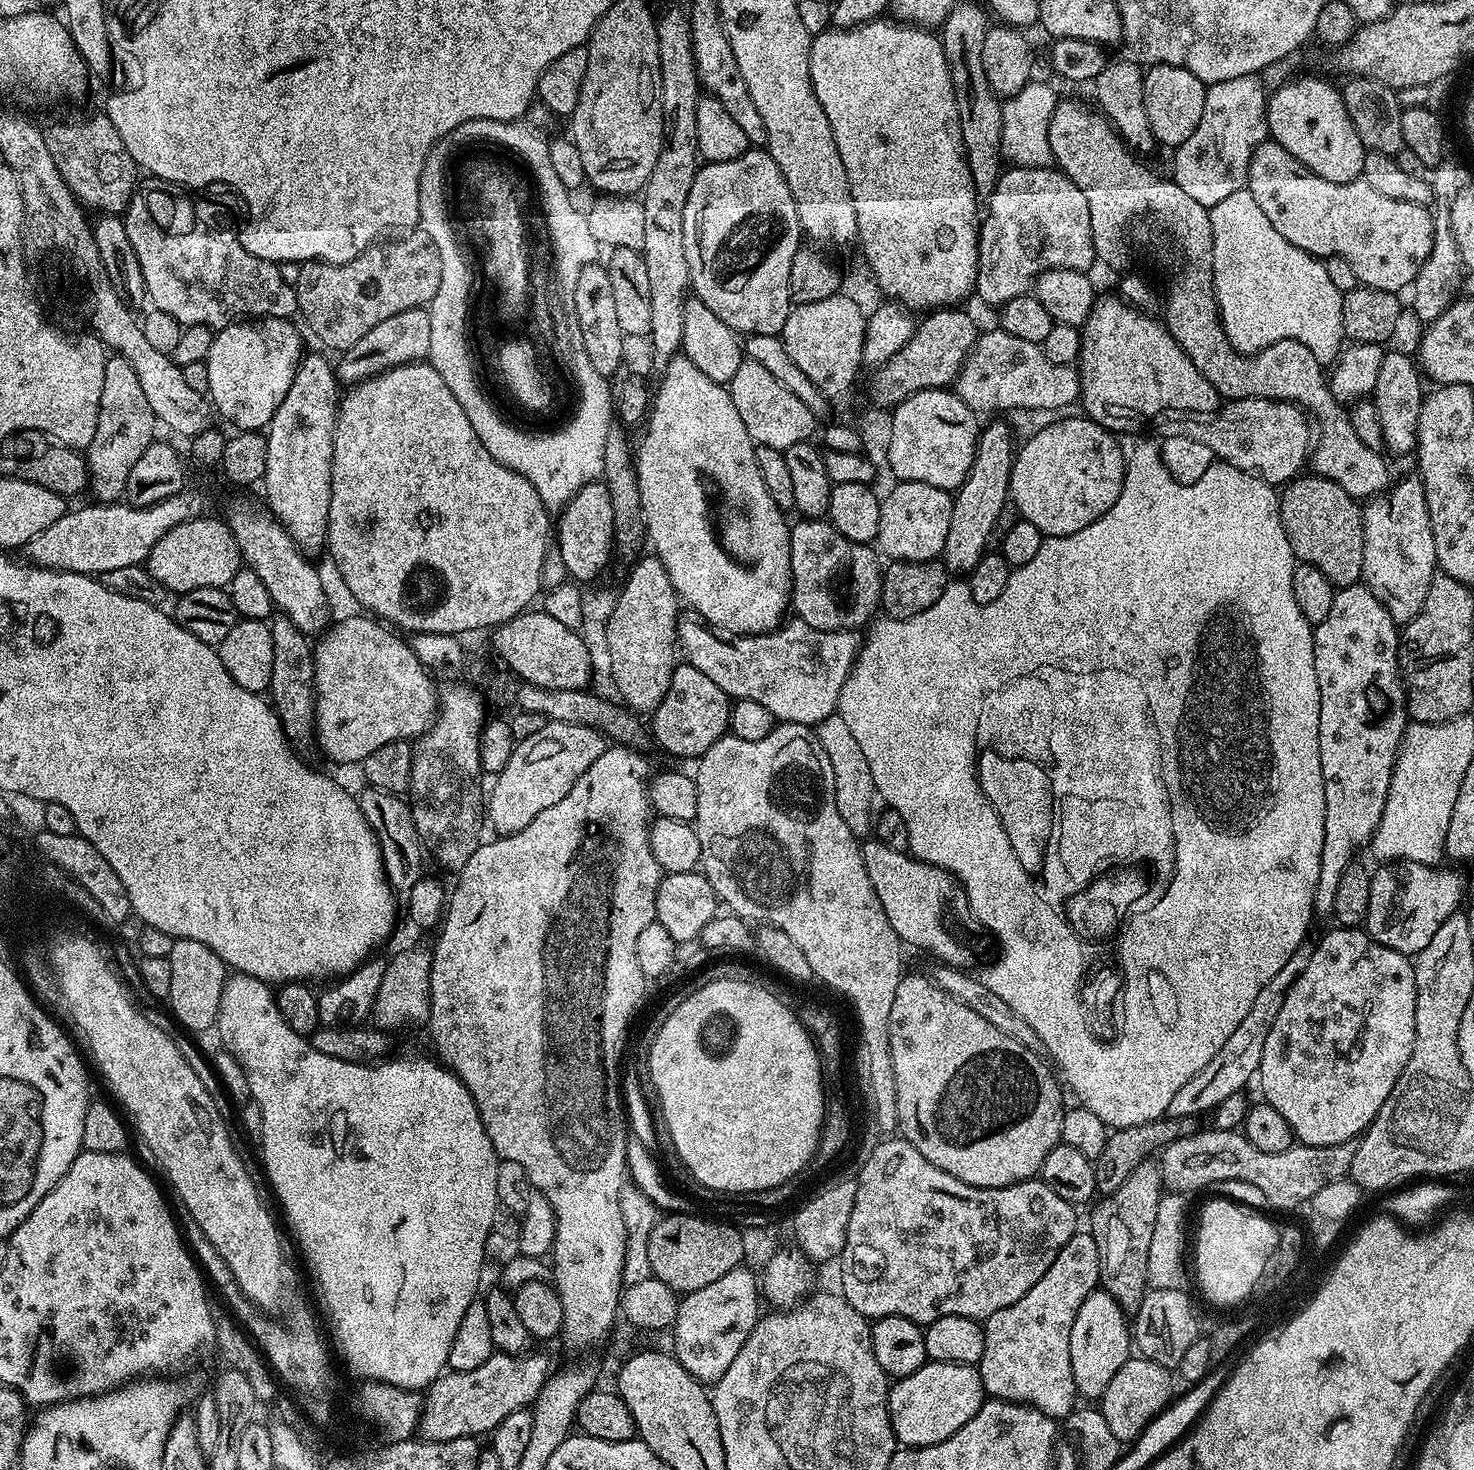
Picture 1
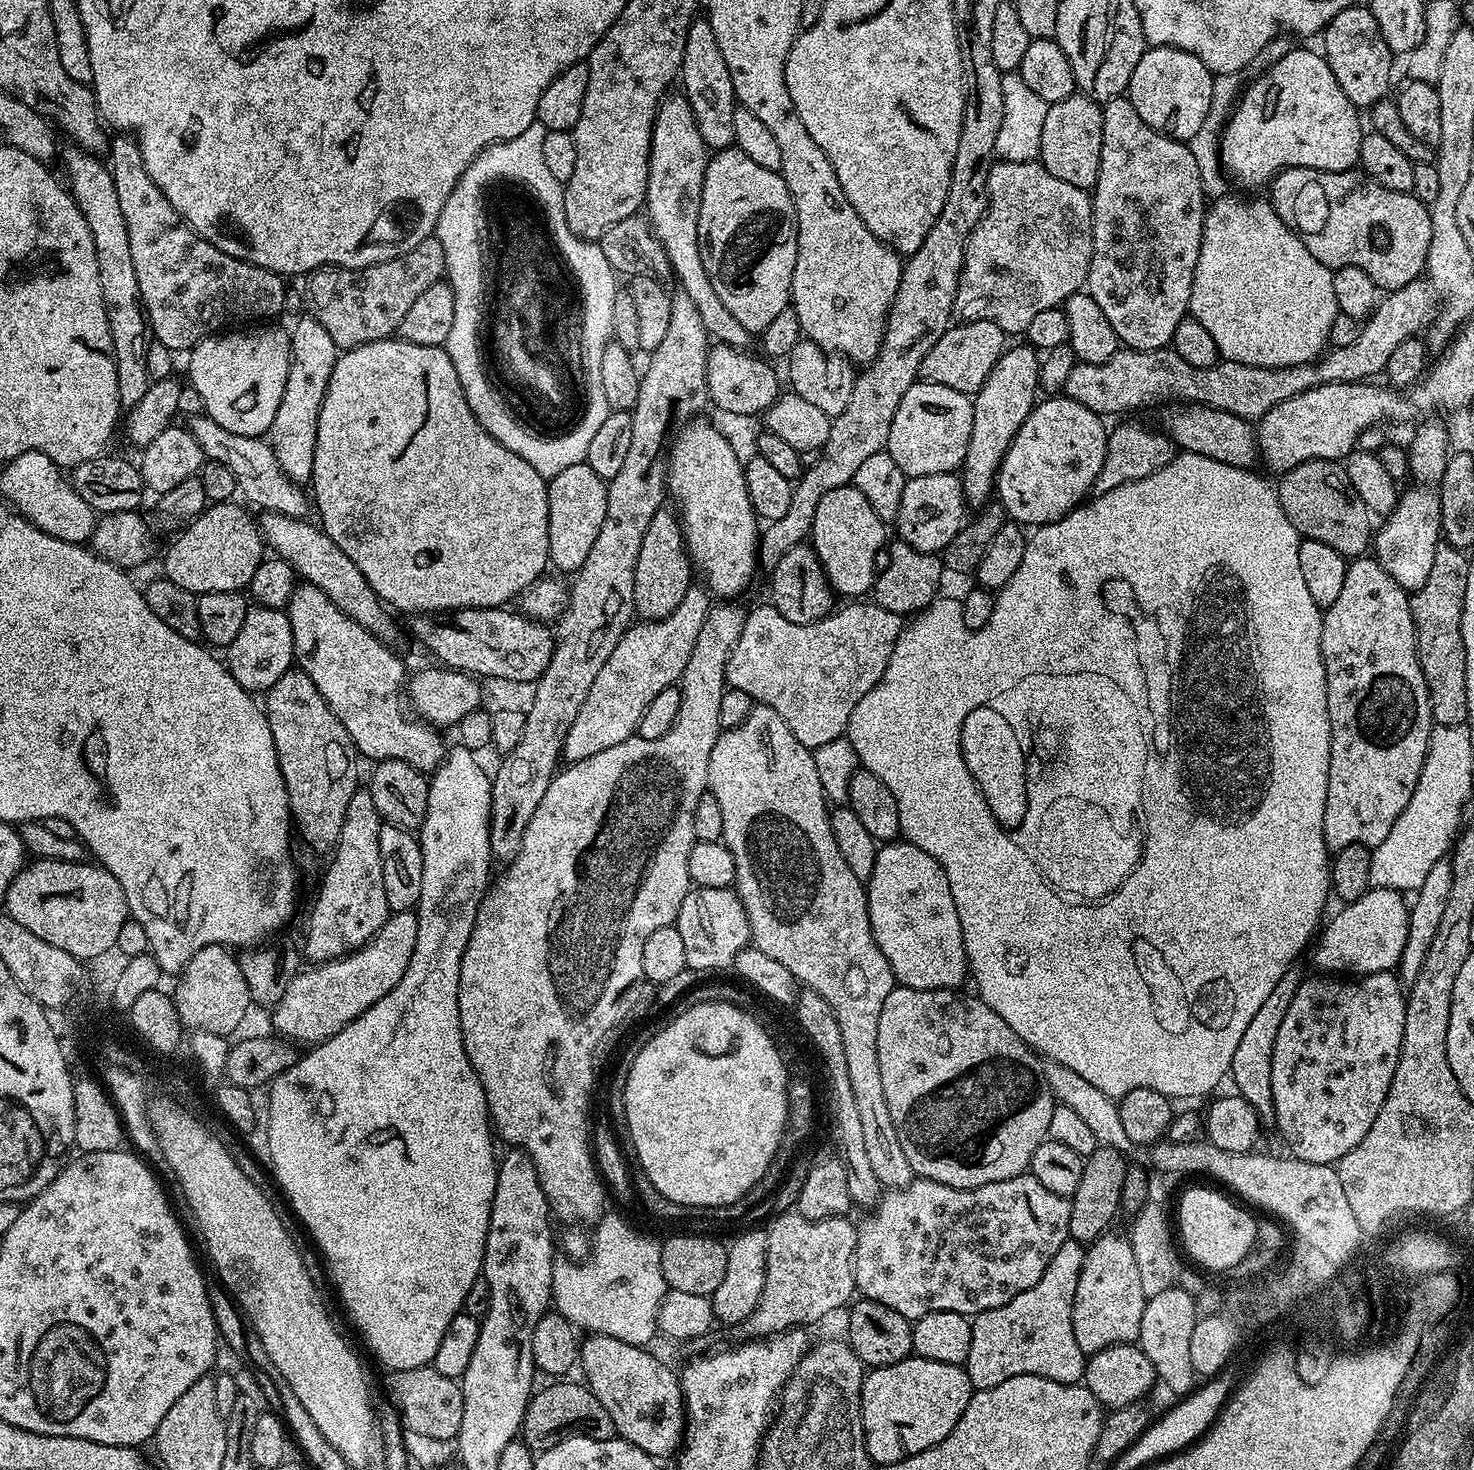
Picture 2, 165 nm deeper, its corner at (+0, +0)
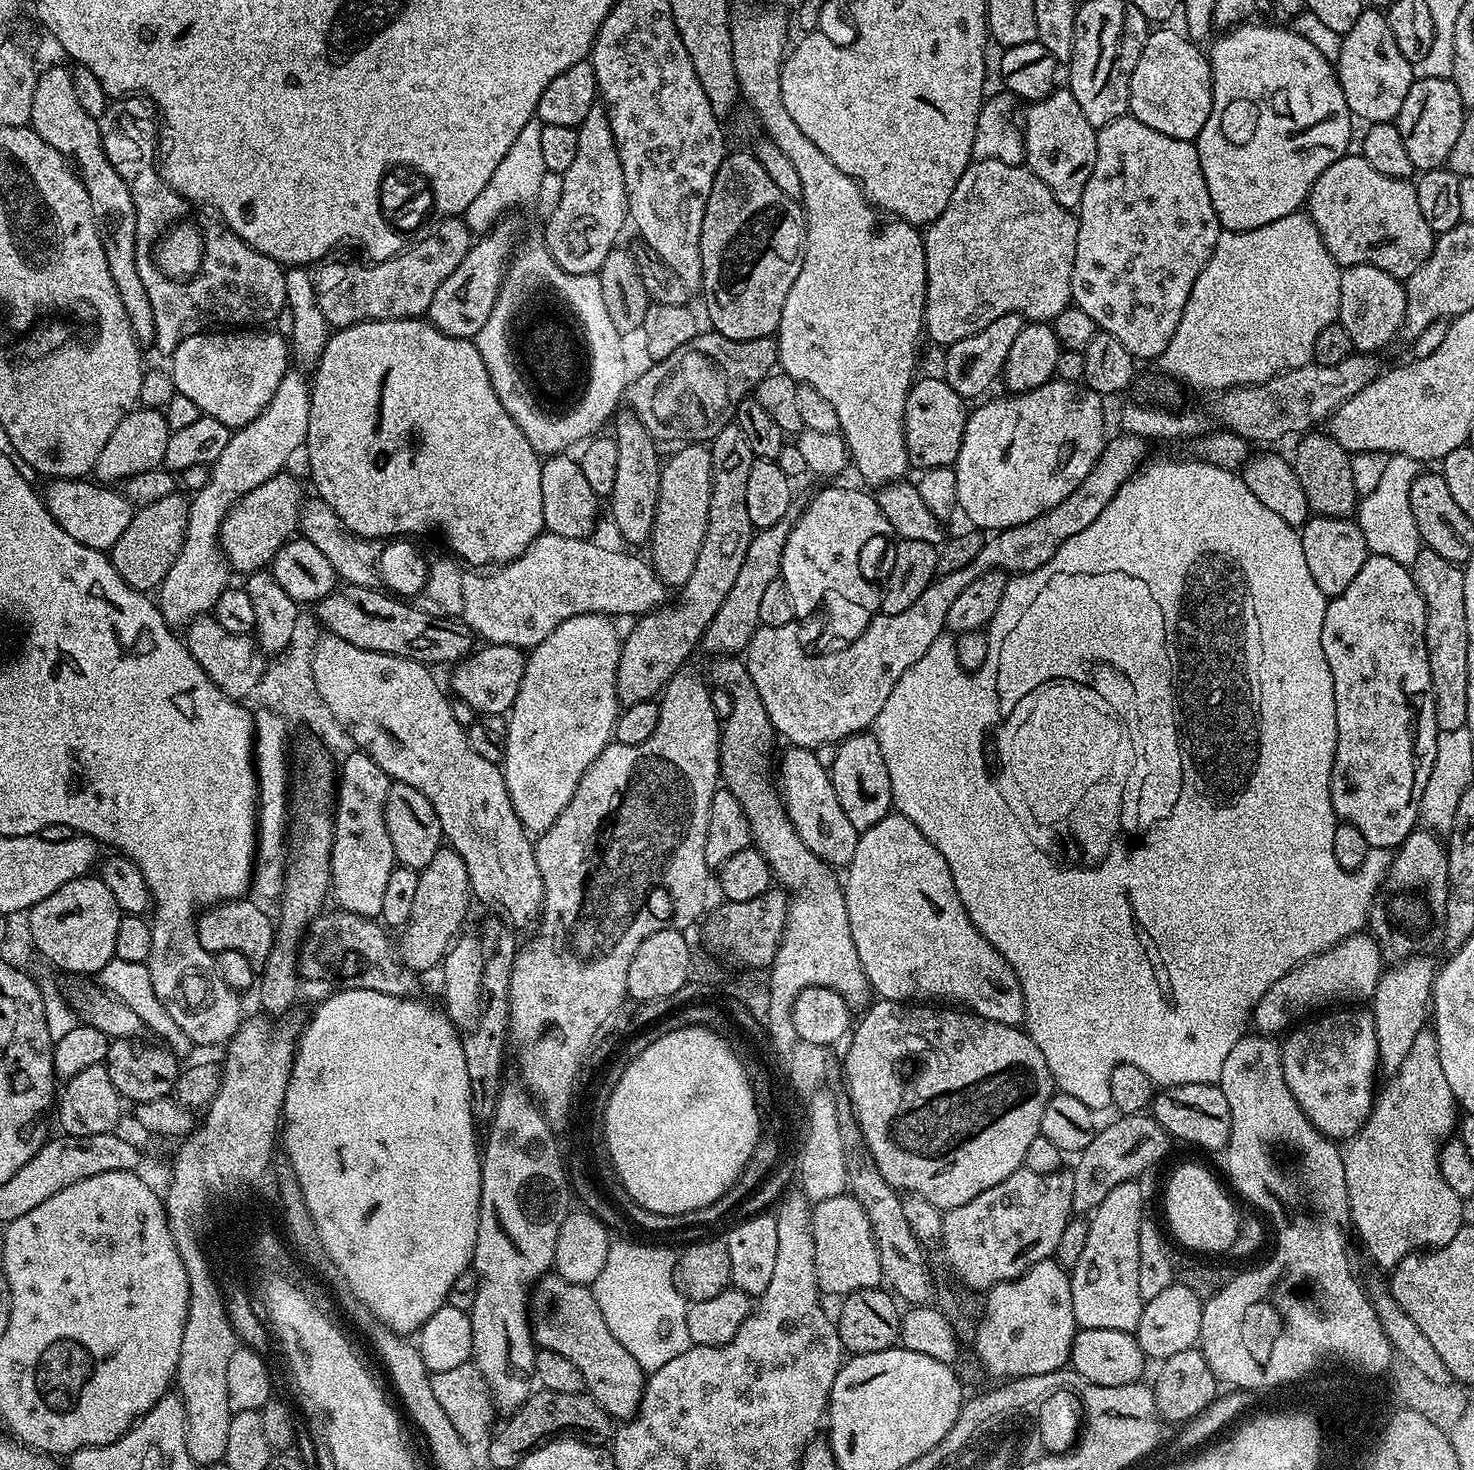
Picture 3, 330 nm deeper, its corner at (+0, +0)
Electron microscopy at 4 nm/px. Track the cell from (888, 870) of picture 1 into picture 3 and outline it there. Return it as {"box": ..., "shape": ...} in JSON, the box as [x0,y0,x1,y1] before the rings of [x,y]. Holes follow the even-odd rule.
{"box":[778,746,860,870],"shape":[[[788,746],[785,749],[785,752],[780,756],[778,791],[783,799],[788,821],[794,826],[798,838],[802,838],[802,842],[806,842],[808,849],[819,860],[823,860],[825,864],[836,870],[847,869],[849,862],[854,858],[854,849],[858,847],[860,833],[854,830],[854,826],[850,826],[850,818],[846,818],[842,806],[838,806],[838,794],[834,794],[829,769],[818,762],[816,753],[811,748]]]}

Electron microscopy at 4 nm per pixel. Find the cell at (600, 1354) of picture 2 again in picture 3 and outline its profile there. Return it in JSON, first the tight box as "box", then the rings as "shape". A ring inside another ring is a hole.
{"box":[530,1274,645,1422],"shape":[[[555,1274],[545,1275],[532,1289],[530,1323],[533,1341],[540,1348],[570,1358],[570,1362],[582,1370],[587,1395],[597,1400],[609,1416],[620,1422],[635,1417],[644,1393],[645,1370],[634,1362],[626,1346],[610,1334],[610,1326],[606,1326],[606,1318],[602,1318],[602,1310],[598,1310],[598,1302],[589,1285],[566,1282]]]}

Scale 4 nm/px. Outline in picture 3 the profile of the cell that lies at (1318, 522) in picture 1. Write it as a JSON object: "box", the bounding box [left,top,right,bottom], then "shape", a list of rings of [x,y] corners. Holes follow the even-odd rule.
{"box":[1290,430,1358,517],"shape":[[[1309,430],[1296,442],[1296,457],[1291,457],[1290,463],[1302,482],[1309,509],[1318,516],[1351,517],[1358,507],[1358,497],[1350,453],[1324,430]]]}

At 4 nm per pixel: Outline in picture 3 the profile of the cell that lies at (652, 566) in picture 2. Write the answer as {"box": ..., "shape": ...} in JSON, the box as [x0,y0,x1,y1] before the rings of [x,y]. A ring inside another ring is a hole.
{"box":[650,442,712,590],"shape":[[[688,442],[672,457],[663,461],[660,469],[660,489],[650,537],[650,563],[658,578],[669,589],[679,590],[694,574],[702,538],[710,518],[710,490],[712,489],[712,454],[703,443]]]}

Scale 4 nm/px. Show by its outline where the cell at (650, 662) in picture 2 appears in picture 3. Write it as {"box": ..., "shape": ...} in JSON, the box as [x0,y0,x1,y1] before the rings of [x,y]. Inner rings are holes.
{"box":[616,422,754,705],"shape":[[[735,422],[718,430],[718,434],[710,442],[710,451],[712,454],[710,518],[706,526],[706,538],[702,538],[702,550],[698,550],[698,562],[694,566],[694,574],[690,574],[683,588],[679,589],[680,604],[669,603],[654,612],[645,612],[633,623],[636,625],[629,630],[628,636],[626,632],[623,637],[618,658],[616,696],[625,705],[653,699],[672,679],[675,672],[681,671],[687,665],[684,663],[687,662],[688,655],[703,641],[704,631],[718,614],[722,602],[726,602],[726,594],[730,594],[730,586],[734,586],[734,578],[738,578],[738,570],[742,570],[742,561],[746,559],[746,550],[754,535],[750,513],[746,511],[746,481],[750,478],[754,457],[749,444],[746,443],[746,437],[742,434],[742,430],[738,430]]]}

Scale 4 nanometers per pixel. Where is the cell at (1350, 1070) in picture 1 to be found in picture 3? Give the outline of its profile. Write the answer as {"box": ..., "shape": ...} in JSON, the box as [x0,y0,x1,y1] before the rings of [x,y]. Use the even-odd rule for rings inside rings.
{"box":[1280,1006,1380,1142],"shape":[[[1360,1006],[1345,1008],[1348,1008],[1345,1012],[1332,1010],[1327,1014],[1317,1015],[1320,1017],[1310,1021],[1309,1024],[1301,1023],[1299,1026],[1293,1027],[1283,1037],[1285,1040],[1282,1040],[1280,1049],[1280,1061],[1290,1094],[1294,1094],[1298,1106],[1302,1106],[1306,1118],[1310,1118],[1313,1126],[1323,1136],[1331,1136],[1337,1142],[1343,1141],[1343,1136],[1345,1138],[1355,1136],[1364,1127],[1378,1095],[1376,1072],[1378,1073],[1380,1068],[1378,1034],[1374,1030],[1374,1018],[1371,1011],[1364,1009],[1363,1012],[1360,1009],[1363,1007]]]}

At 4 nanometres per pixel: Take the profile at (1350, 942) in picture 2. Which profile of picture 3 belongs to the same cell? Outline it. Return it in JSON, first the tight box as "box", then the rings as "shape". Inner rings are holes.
{"box":[1250,934,1382,1034],"shape":[[[1371,934],[1350,935],[1345,940],[1338,941],[1332,948],[1327,948],[1325,952],[1316,953],[1310,959],[1302,961],[1296,968],[1289,970],[1282,978],[1278,978],[1278,982],[1274,982],[1270,986],[1270,990],[1266,990],[1266,994],[1262,994],[1262,998],[1257,1002],[1256,1009],[1253,1010],[1250,1017],[1251,1023],[1253,1025],[1256,1023],[1255,1031],[1260,1034],[1276,1034],[1272,1032],[1280,1031],[1283,1033],[1301,1019],[1301,1017],[1299,1018],[1300,1012],[1308,1012],[1311,1008],[1324,1010],[1329,1006],[1339,1005],[1336,1004],[1339,1000],[1348,1000],[1344,1002],[1371,1001],[1382,975],[1380,960],[1382,961],[1382,949],[1376,943],[1375,936]]]}

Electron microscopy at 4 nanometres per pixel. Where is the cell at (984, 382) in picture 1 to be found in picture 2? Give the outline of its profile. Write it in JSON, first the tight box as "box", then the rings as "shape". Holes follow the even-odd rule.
{"box":[1062,279,1438,422],"shape":[[[1423,279],[1393,288],[1385,296],[1388,297],[1377,303],[1376,311],[1363,323],[1357,340],[1350,342],[1350,346],[1332,348],[1315,363],[1295,364],[1289,368],[1259,368],[1221,359],[1214,366],[1199,368],[1190,366],[1190,362],[1185,362],[1171,347],[1145,352],[1124,348],[1101,364],[1077,362],[1074,370],[1070,370],[1070,378],[1066,378],[1062,392],[1101,414],[1132,412],[1135,408],[1148,408],[1161,402],[1183,402],[1205,404],[1208,408],[1238,414],[1243,420],[1259,422],[1278,406],[1278,402],[1286,402],[1286,398],[1294,398],[1294,394],[1302,394],[1320,384],[1368,382],[1376,375],[1379,377],[1394,349],[1406,342],[1406,338],[1420,334],[1423,328],[1425,331],[1438,308],[1431,287]]]}

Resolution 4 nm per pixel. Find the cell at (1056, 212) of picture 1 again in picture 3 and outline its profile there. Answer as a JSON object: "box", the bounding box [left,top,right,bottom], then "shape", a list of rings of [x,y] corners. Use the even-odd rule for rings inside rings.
{"box":[923,160,1080,346],"shape":[[[973,160],[968,169],[958,178],[958,186],[954,186],[954,194],[950,194],[950,202],[946,202],[946,210],[933,224],[923,229],[924,253],[926,254],[926,278],[928,289],[924,299],[924,330],[927,339],[932,339],[939,346],[947,346],[962,338],[970,338],[970,334],[981,332],[990,322],[1002,318],[1002,314],[1016,312],[1028,322],[1051,322],[1064,308],[1072,304],[1072,271],[1074,270],[1074,254],[1078,246],[1078,226],[1080,221],[1075,211],[1066,209],[1050,194],[1046,182],[1038,178],[1027,168],[1019,164],[994,162],[993,160]]]}

